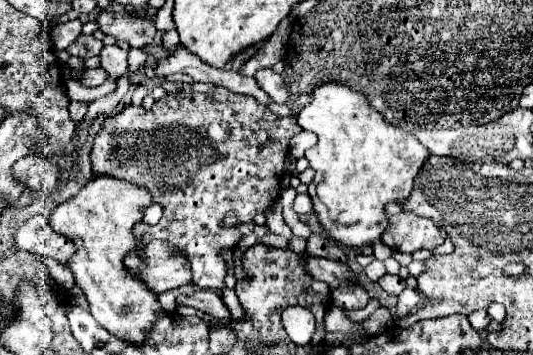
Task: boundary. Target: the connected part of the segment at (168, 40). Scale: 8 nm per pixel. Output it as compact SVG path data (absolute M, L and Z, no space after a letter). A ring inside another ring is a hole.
M175 28L164 31L163 44L170 54L175 51L175 46L179 44L179 35Z

